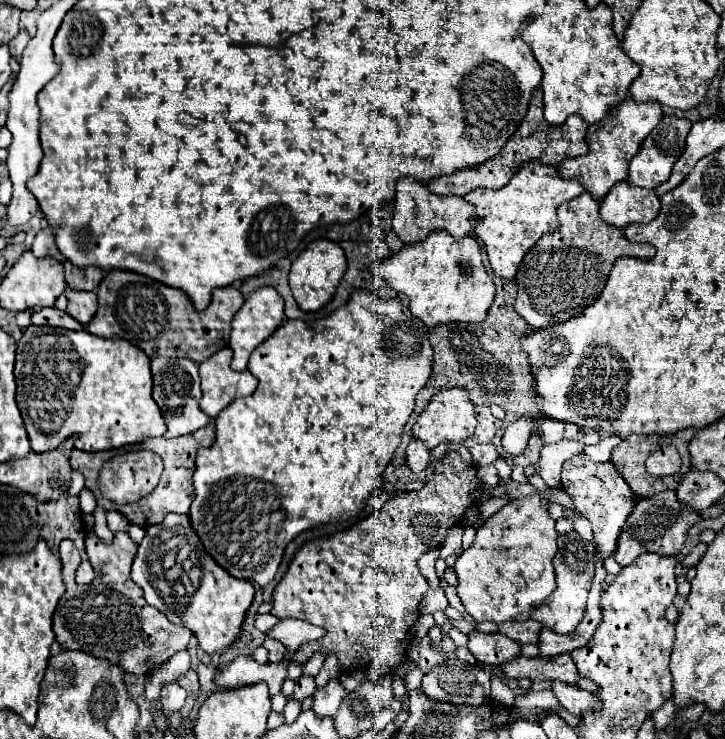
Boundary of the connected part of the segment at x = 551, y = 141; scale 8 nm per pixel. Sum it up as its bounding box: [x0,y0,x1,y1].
[429,87,589,195]

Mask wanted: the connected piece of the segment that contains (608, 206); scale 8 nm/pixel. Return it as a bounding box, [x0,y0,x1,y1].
[601,181,661,229]

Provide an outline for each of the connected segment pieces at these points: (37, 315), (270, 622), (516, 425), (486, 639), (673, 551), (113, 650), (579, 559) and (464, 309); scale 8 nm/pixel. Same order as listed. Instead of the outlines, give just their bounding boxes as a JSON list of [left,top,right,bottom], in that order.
[[31,307,83,331],[255,613,279,633],[503,415,536,455],[467,629,521,667],[615,489,703,565],[47,493,189,673],[531,531,595,635],[379,231,495,327]]

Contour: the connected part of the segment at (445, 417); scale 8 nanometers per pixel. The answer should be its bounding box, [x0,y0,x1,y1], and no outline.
[413,387,477,449]

